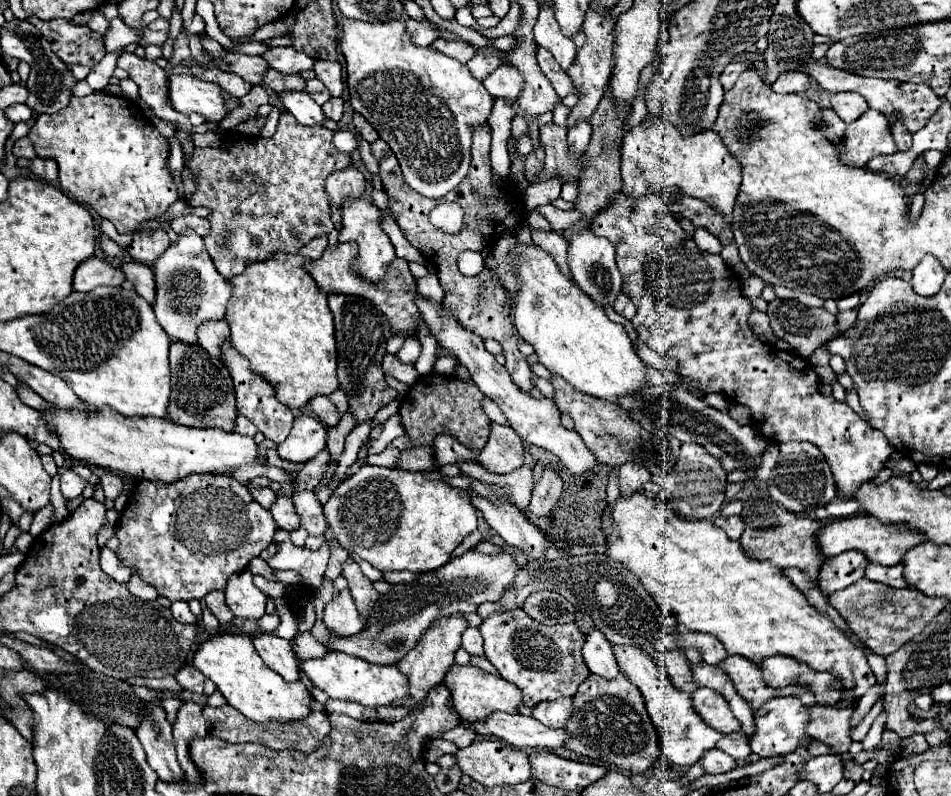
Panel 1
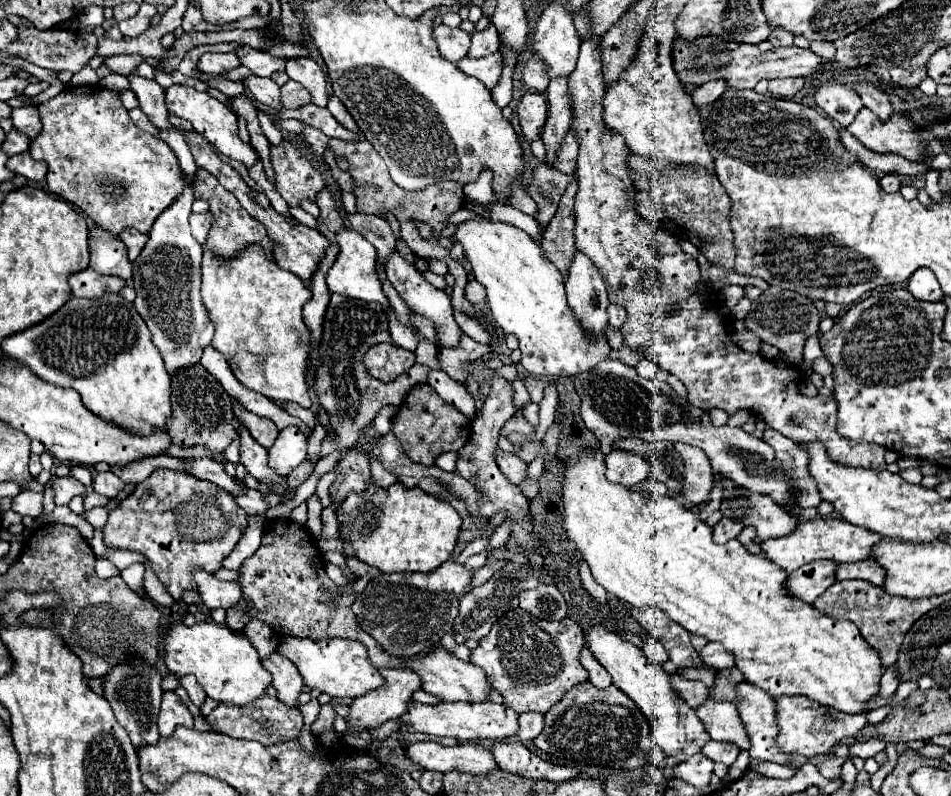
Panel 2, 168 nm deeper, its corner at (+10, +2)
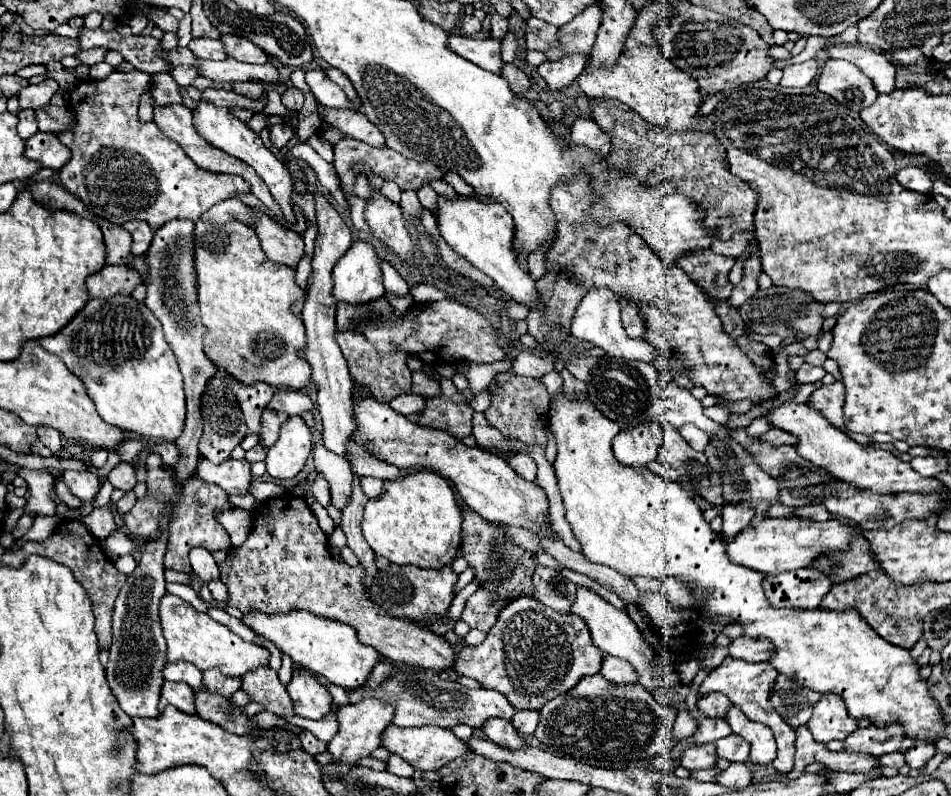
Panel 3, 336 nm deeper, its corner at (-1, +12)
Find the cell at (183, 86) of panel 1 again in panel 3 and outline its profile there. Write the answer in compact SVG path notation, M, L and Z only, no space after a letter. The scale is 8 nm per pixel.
M198 100L198 102L196 102L196 108L192 110L192 116L194 116L194 126L196 126L196 130L198 130L212 146L216 146L216 148L228 152L230 156L236 156L236 158L244 160L246 164L250 164L250 166L256 170L256 174L268 184L268 188L270 188L274 200L280 204L280 208L282 208L286 220L288 220L290 224L294 224L296 218L294 218L292 200L290 200L294 182L292 182L288 170L284 170L284 164L264 146L262 138L260 138L246 122L242 122L240 118L236 118L230 108L220 108L220 106L214 106L212 102L206 102L206 100Z

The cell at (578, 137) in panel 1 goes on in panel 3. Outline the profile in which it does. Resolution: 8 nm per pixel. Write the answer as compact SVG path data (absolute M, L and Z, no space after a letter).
M580 118L570 128L570 140L576 144L582 144L596 152L598 156L608 156L610 152L610 136L600 130L600 126L594 120Z

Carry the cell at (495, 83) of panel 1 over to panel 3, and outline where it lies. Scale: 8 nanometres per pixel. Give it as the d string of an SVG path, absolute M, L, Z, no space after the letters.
M450 34L448 46L462 58L474 62L476 66L490 70L494 74L502 74L504 62L500 56L500 42L486 38L486 40L472 40L468 36Z

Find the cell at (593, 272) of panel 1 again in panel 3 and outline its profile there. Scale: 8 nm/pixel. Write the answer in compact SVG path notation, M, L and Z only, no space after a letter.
M590 288L582 302L578 304L574 318L572 318L572 336L580 340L588 340L594 346L600 346L606 354L618 356L618 358L628 358L628 360L644 360L652 362L652 344L642 340L632 340L626 336L622 322L620 322L620 302L614 296L610 288Z

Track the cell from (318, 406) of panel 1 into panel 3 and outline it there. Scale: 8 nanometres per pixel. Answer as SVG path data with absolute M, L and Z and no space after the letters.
M282 390L282 392L276 392L268 404L268 408L272 410L280 410L280 412L286 412L288 416L296 416L304 410L314 410L314 402L310 400L310 396L302 394L302 392L296 392L296 390Z

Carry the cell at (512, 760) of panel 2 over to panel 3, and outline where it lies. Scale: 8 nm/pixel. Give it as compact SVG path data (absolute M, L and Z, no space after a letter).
M488 720L488 724L484 724L484 734L506 750L524 750L528 746L508 720Z

